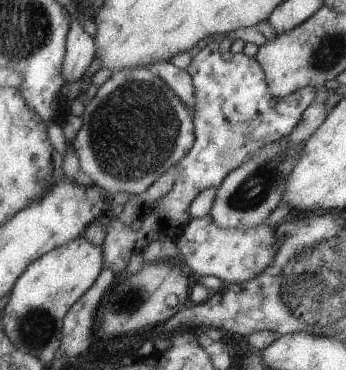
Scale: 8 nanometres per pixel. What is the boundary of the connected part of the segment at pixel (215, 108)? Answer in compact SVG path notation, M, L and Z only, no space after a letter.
M210 42L203 49L200 49L198 53L191 56L189 65L186 67L186 72L191 76L192 84L194 87L194 96L195 96L195 107L194 112L192 113L192 124L194 131L194 144L191 146L191 149L176 163L176 176L175 181L173 182L171 191L166 193L159 199L159 219L158 223L161 223L161 229L169 229L173 235L181 235L183 227L187 225L189 221L189 212L187 208L189 203L197 197L197 194L203 189L215 186L218 187L220 181L223 181L223 178L229 173L232 169L235 169L240 163L243 163L255 150L258 150L263 145L271 143L284 135L287 135L287 132L290 132L295 124L300 120L301 114L305 111L305 108L314 100L315 89L309 86L305 86L299 89L296 89L293 93L283 96L282 98L271 97L271 94L268 92L268 87L265 81L265 76L263 70L257 60L254 57L249 57L243 52L238 52L234 54L229 54L229 57L223 56L219 53L219 43Z

